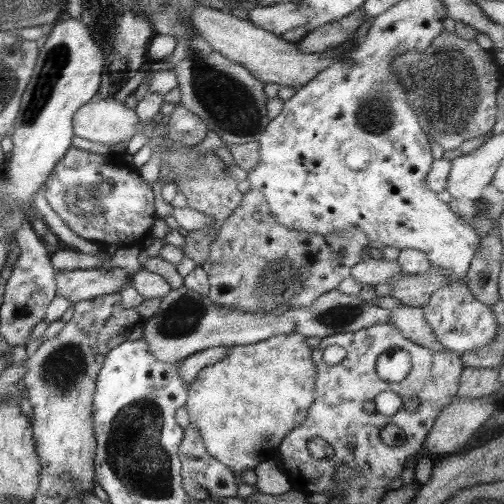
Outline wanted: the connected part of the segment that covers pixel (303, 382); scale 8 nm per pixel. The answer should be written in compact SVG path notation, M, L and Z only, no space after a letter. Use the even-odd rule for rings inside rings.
M276 335L255 344L229 347L222 360L203 368L189 383L184 404L189 423L197 430L207 454L235 475L253 469L259 462L273 460L285 436L305 420L307 409L315 398L315 376L312 349L303 336Z

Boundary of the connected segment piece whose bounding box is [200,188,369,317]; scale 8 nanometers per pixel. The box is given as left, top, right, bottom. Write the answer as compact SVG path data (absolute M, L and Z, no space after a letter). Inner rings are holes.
M249 188L243 195L241 203L217 229L213 241L209 243L207 259L200 267L207 273L209 289L207 297L226 308L239 312L249 312L254 316L280 316L287 310L308 308L323 293L335 290L337 285L349 277L351 267L361 261L361 253L368 247L367 236L357 228L335 230L330 234L315 234L289 230L275 222L271 216L263 194L257 188Z

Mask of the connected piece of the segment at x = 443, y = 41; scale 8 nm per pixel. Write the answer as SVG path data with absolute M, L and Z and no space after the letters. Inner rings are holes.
M443 29L423 51L403 51L393 57L391 72L399 78L404 100L417 116L421 130L443 150L455 150L464 140L490 135L497 108L495 97L502 84L502 67L494 61L492 51Z

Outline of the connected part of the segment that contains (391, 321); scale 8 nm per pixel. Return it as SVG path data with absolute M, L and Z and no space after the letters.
M399 306L393 308L388 315L388 325L393 326L396 333L405 337L407 341L421 347L445 349L441 347L431 328L424 320L424 310L421 307Z

